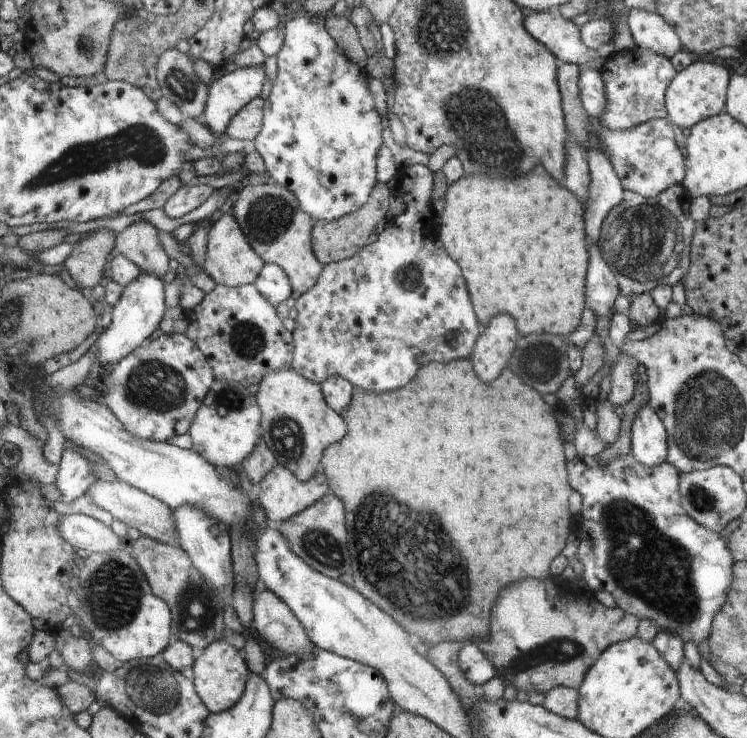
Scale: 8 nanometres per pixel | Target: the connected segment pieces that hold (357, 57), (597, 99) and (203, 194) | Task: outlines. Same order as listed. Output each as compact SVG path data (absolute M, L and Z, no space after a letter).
M328 13L326 14L325 25L346 56L351 61L364 64L367 52L364 52L358 31L347 15L337 16Z
M583 65L578 84L582 106L589 118L599 118L605 107L604 80L600 70Z
M184 185L175 197L172 197L164 210L170 218L182 218L198 210L215 189L208 185Z

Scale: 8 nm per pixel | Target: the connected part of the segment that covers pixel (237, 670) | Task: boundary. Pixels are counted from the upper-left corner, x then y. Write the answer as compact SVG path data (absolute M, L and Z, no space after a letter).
M225 638L214 642L198 655L194 672L197 691L212 713L221 713L236 705L244 696L244 686L247 685L246 680L250 676L244 658L234 646L228 644Z

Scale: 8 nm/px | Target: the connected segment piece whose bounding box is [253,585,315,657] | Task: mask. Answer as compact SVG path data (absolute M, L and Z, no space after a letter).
M257 585L253 594L254 628L284 655L311 655L315 644L308 639L303 624L293 610L272 591Z

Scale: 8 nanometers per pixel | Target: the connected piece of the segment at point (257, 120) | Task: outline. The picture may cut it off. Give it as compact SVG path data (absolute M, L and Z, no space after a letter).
M260 96L253 98L234 115L224 134L236 140L254 140L263 128L264 106L265 100Z

